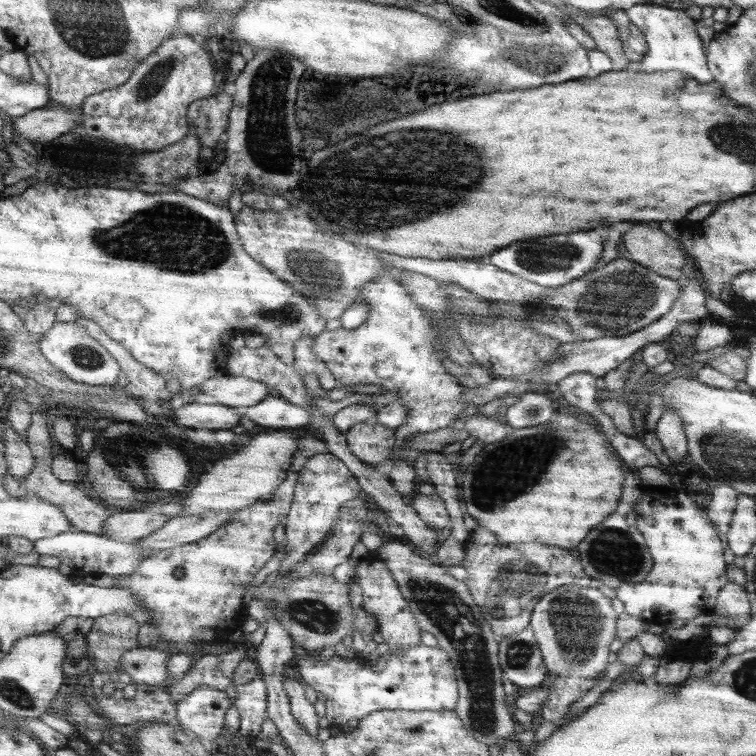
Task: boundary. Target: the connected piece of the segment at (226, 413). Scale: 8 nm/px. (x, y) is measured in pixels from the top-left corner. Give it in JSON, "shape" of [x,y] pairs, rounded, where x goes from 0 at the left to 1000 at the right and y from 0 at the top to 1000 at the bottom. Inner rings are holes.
{"shape":[[[247,534],[229,544],[229,554],[237,566],[306,570],[319,562],[320,544],[295,534]]]}

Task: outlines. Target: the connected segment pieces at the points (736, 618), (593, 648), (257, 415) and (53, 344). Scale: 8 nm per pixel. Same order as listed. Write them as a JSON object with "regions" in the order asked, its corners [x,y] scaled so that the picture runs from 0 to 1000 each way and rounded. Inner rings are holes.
{"regions":[[[[959,771],[951,780],[943,803],[942,812],[954,815],[964,823],[972,823],[967,828],[972,836],[980,828],[985,828],[991,820],[991,792],[984,778],[978,772]]],[[[761,772],[745,774],[713,790],[696,829],[705,836],[708,852],[713,857],[724,889],[720,899],[726,906],[724,906],[724,919],[716,930],[716,944],[713,944],[718,952],[735,955],[735,960],[741,960],[751,950],[749,944],[753,942],[753,933],[766,926],[772,915],[786,907],[787,899],[796,894],[798,885],[804,878],[804,854],[815,841],[815,820],[815,812],[808,804],[808,792],[800,790],[787,772],[776,776]]],[[[358,522],[323,544],[329,556],[344,565],[364,569],[390,567],[407,562],[411,544],[382,534],[377,528]]],[[[75,426],[53,450],[50,460],[62,478],[99,505],[115,511],[146,511],[160,497],[161,487],[156,478],[104,429]]]]}

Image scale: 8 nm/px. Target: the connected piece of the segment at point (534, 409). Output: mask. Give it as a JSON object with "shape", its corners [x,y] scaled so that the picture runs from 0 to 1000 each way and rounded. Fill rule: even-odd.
{"shape":[[[696,519],[689,521],[681,533],[671,537],[671,548],[668,548],[671,558],[668,558],[668,562],[679,569],[724,558],[726,550],[731,548],[729,529],[724,529],[724,521],[729,521],[729,519]]]}

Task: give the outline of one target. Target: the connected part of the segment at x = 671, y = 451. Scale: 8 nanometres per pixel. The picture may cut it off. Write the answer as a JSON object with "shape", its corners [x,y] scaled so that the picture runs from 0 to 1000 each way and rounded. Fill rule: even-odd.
{"shape":[[[888,538],[874,546],[862,573],[874,583],[880,602],[888,610],[901,610],[910,603],[901,552]]]}

